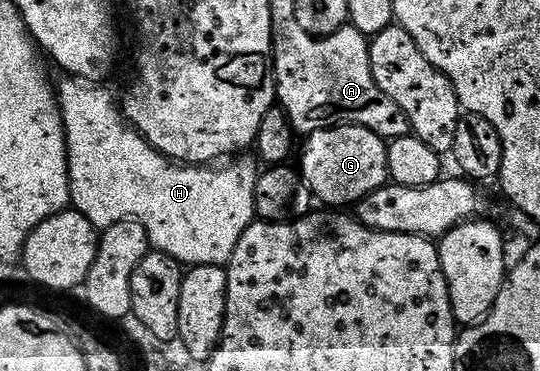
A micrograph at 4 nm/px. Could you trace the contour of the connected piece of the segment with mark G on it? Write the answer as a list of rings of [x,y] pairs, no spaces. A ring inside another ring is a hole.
[[[348,124],[343,126],[329,126],[326,130],[316,130],[315,132],[311,132],[310,134],[304,135],[302,144],[299,146],[299,154],[301,150],[301,166],[299,165],[299,173],[303,181],[307,184],[307,188],[309,189],[309,193],[313,195],[314,199],[318,203],[326,202],[326,207],[329,208],[345,208],[345,205],[355,204],[357,203],[363,196],[367,196],[367,192],[371,192],[375,188],[379,188],[380,186],[385,185],[387,179],[389,178],[389,169],[387,168],[387,158],[385,147],[387,145],[386,139],[383,139],[375,133],[374,130],[368,130],[365,126],[350,126]]]

